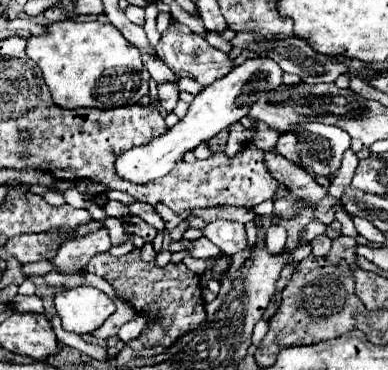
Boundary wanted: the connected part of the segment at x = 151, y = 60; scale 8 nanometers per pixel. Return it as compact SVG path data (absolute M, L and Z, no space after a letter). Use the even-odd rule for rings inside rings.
M142 53L142 63L144 67L148 69L148 73L152 75L152 79L156 83L162 83L162 81L178 81L178 77L164 65L164 61L160 61L156 55L150 55L150 53Z

